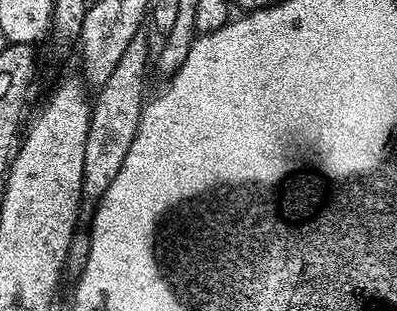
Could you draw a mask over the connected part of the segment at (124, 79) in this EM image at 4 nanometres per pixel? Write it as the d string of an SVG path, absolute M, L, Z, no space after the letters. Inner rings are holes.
M140 32L133 36L133 40L129 40L129 46L122 53L117 68L113 68L113 72L105 80L105 84L98 87L96 94L99 95L96 98L94 95L93 101L91 102L89 136L85 136L85 168L83 169L84 199L90 200L92 198L92 200L98 200L102 198L103 193L109 188L109 184L113 184L113 176L117 176L117 172L121 168L121 164L133 144L133 136L139 127L139 117L145 105L145 97L143 98L143 76L147 72L147 57L150 54L152 57L153 54L153 46L151 50L145 34Z

